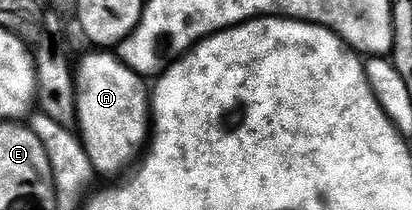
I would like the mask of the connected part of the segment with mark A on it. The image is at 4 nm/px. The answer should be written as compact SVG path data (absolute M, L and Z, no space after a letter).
M92 51L80 61L80 69L75 70L77 119L79 121L78 137L84 142L90 155L90 163L97 174L112 177L120 173L132 160L145 152L150 141L150 89L145 78L139 77L130 67L120 62L112 51Z

